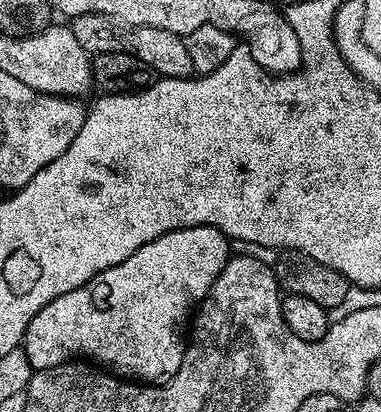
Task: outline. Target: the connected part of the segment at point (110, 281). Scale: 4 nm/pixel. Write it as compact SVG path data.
M211 226L180 228L155 238L155 242L147 242L147 246L139 246L139 250L131 254L131 258L123 258L119 266L103 270L83 286L67 290L67 294L59 294L54 300L47 302L47 306L43 306L43 310L39 310L35 318L31 318L23 341L23 351L29 367L34 370L54 368L80 358L118 377L132 378L149 386L169 380L183 362L186 346L183 337L187 325L199 302L209 295L215 278L219 278L230 255L229 237Z

